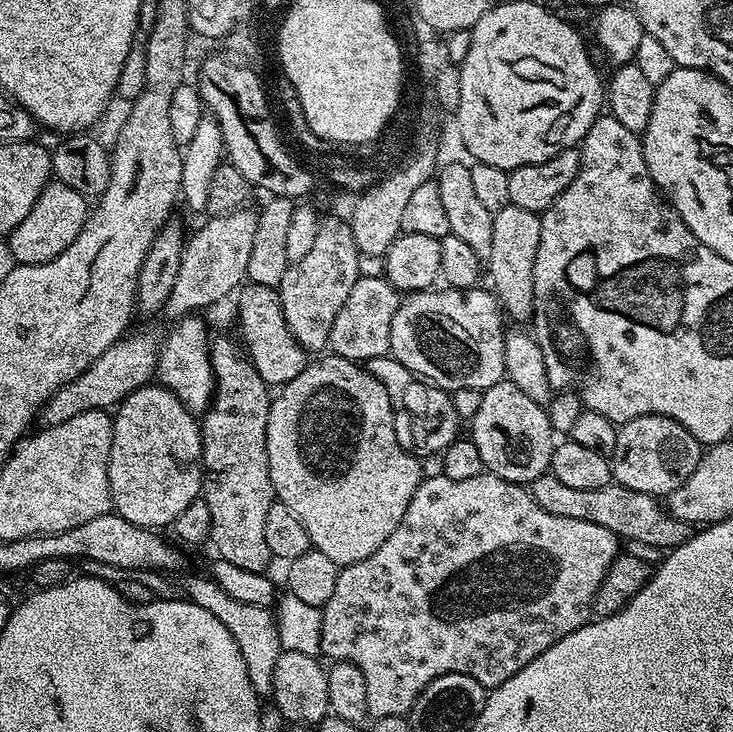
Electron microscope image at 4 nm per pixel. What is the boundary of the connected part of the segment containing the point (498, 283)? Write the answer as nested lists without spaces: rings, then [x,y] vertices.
[[[509,204],[494,213],[494,235],[490,245],[490,258],[486,261],[486,272],[492,275],[491,291],[500,302],[500,307],[516,322],[528,322],[532,319],[534,306],[534,258],[538,258],[538,242],[540,241],[540,216],[530,210],[522,210],[522,206]]]

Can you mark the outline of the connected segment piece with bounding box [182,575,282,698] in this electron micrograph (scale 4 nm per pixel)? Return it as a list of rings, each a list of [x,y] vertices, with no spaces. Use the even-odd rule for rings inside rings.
[[[207,575],[204,576],[186,577],[184,590],[182,586],[183,595],[192,604],[202,606],[202,610],[210,610],[210,614],[214,614],[214,618],[218,618],[218,622],[222,622],[222,626],[230,630],[234,642],[238,642],[238,650],[242,653],[242,659],[246,661],[250,682],[257,697],[271,697],[274,662],[278,662],[282,651],[275,615],[262,606],[250,606],[250,602],[238,602],[238,598],[230,598],[226,590],[222,590]]]

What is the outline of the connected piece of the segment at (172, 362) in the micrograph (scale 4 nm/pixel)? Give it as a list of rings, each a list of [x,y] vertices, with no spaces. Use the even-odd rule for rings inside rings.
[[[189,314],[181,316],[168,332],[168,337],[163,337],[156,357],[155,379],[163,387],[169,388],[182,403],[194,414],[200,414],[212,402],[216,390],[216,379],[210,366],[210,331],[204,325],[203,315]]]

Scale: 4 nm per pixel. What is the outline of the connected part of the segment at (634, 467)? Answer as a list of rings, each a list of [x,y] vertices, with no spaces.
[[[639,416],[619,425],[616,445],[610,454],[612,478],[615,483],[626,486],[630,490],[638,490],[642,494],[650,494],[657,498],[668,498],[674,490],[678,490],[678,486],[682,486],[682,482],[686,482],[686,478],[690,478],[690,474],[694,474],[701,455],[700,441],[694,438],[694,434],[690,434],[690,430],[686,430],[686,426],[682,426],[674,418]]]

